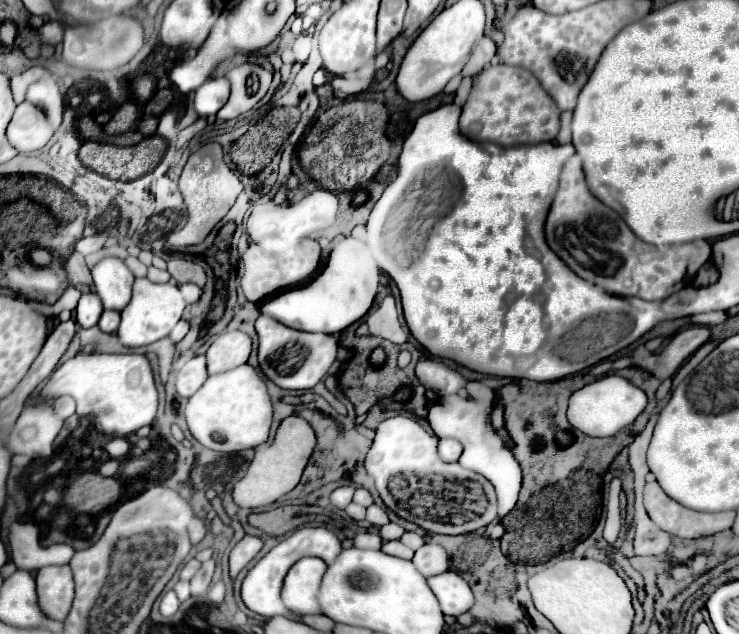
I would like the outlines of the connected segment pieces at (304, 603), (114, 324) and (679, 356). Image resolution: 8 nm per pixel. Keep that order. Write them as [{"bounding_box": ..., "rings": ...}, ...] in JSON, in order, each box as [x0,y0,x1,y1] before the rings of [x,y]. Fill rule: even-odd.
[{"bounding_box":[282,557,326,615],"rings":[[[316,557],[300,559],[286,575],[282,587],[282,603],[286,609],[298,615],[324,615],[318,603],[320,581],[326,571],[326,563]]]},{"bounding_box":[98,311,120,333],"rings":[[[104,311],[100,317],[100,323],[98,323],[98,327],[104,333],[116,333],[118,325],[120,325],[120,313],[118,311]]]},{"bounding_box":[656,327,710,379],"rings":[[[688,327],[684,331],[680,331],[670,345],[666,345],[660,353],[660,369],[656,373],[658,379],[668,379],[672,377],[678,367],[706,341],[710,339],[710,329],[708,327]]]}]

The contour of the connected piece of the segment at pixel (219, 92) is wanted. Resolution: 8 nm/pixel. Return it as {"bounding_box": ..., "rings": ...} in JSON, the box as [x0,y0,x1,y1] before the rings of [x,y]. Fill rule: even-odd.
{"bounding_box":[194,77,230,117],"rings":[[[226,77],[208,79],[202,87],[196,89],[196,99],[194,99],[196,113],[200,117],[216,115],[228,101],[228,95],[230,95],[230,87],[228,87]]]}

